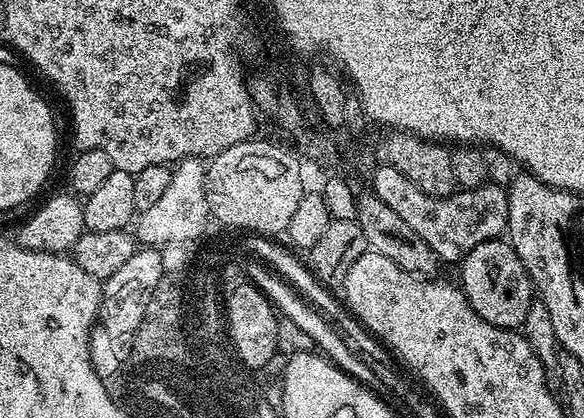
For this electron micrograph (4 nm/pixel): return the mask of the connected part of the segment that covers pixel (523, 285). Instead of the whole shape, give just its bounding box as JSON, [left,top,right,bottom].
[460,240,536,330]

